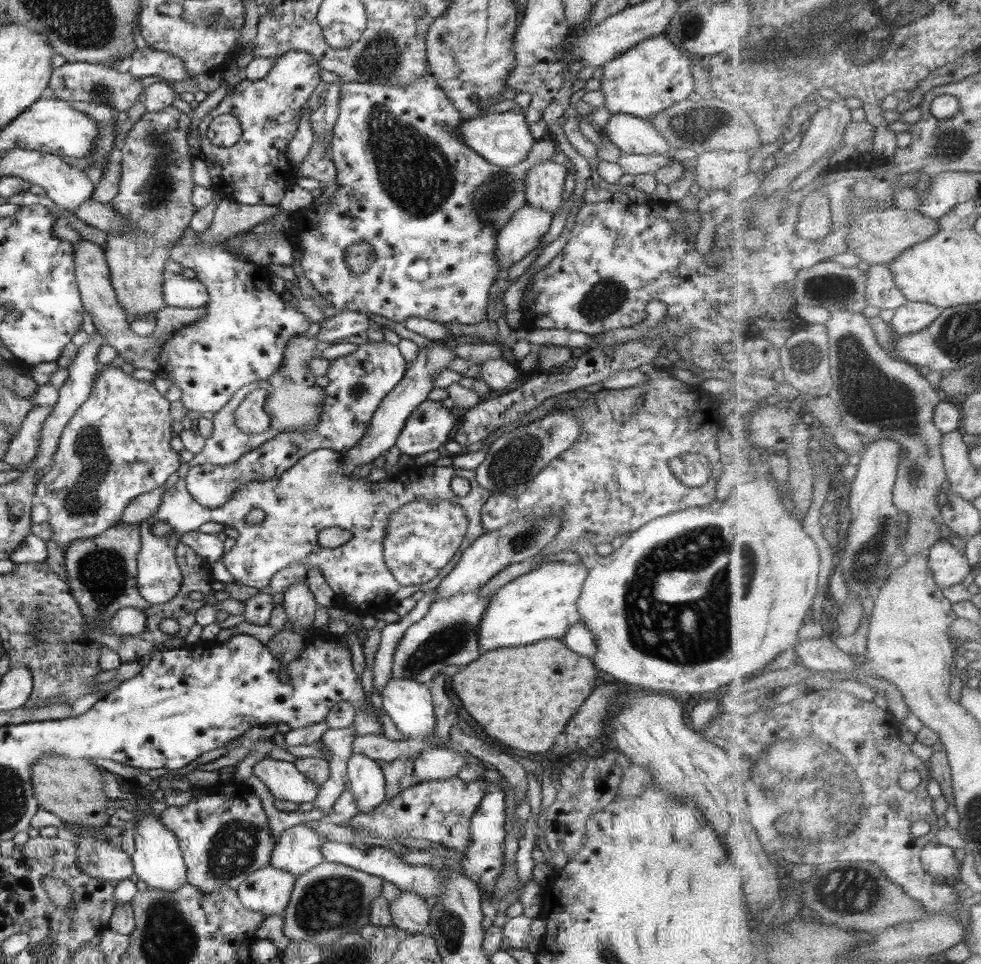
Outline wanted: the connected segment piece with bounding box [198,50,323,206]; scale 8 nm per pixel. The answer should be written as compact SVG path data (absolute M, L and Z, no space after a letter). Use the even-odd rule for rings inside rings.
M290 50L276 57L276 63L265 78L241 81L228 92L217 108L210 110L200 120L200 154L207 164L213 191L222 194L228 201L241 204L275 206L280 203L288 189L286 184L296 182L294 164L286 157L286 150L297 134L302 107L306 102L313 101L323 87L319 68L312 54ZM223 114L237 117L243 131L240 141L226 149L207 140L207 128L212 119Z

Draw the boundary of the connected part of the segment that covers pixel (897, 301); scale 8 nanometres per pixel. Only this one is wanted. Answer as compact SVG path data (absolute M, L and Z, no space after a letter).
M879 264L870 267L868 278L868 303L872 312L881 309L898 309L906 306L911 300L896 282L896 275L889 264Z

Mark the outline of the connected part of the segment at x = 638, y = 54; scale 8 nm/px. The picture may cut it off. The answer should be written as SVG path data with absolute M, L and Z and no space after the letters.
M665 33L654 34L654 36L638 42L636 46L632 46L630 50L622 52L620 56L608 62L603 70L601 92L606 98L604 106L612 115L630 114L640 119L650 120L661 114L662 111L670 109L670 106L674 107L674 104L688 99L694 92L694 84L696 84L691 72L688 52L678 48L672 40L667 38Z

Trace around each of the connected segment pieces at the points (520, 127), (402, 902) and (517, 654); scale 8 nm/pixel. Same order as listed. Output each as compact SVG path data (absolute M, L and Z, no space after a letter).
M494 112L494 114L485 114L482 117L462 120L459 132L461 132L463 142L471 150L494 165L507 168L508 166L516 166L518 162L526 160L536 142L526 120L524 112Z
M400 889L398 897L389 902L392 922L398 928L408 931L408 933L424 933L424 927L430 923L429 905L430 903L426 902L426 899L416 895L416 893Z
M548 638L536 644L482 652L470 666L461 665L458 674L450 678L450 684L454 678L454 694L462 700L466 712L470 712L470 716L484 728L486 734L502 740L512 748L534 754L550 754L556 736L565 730L567 722L578 712L592 689L596 688L596 669L591 658L576 654L562 639Z

